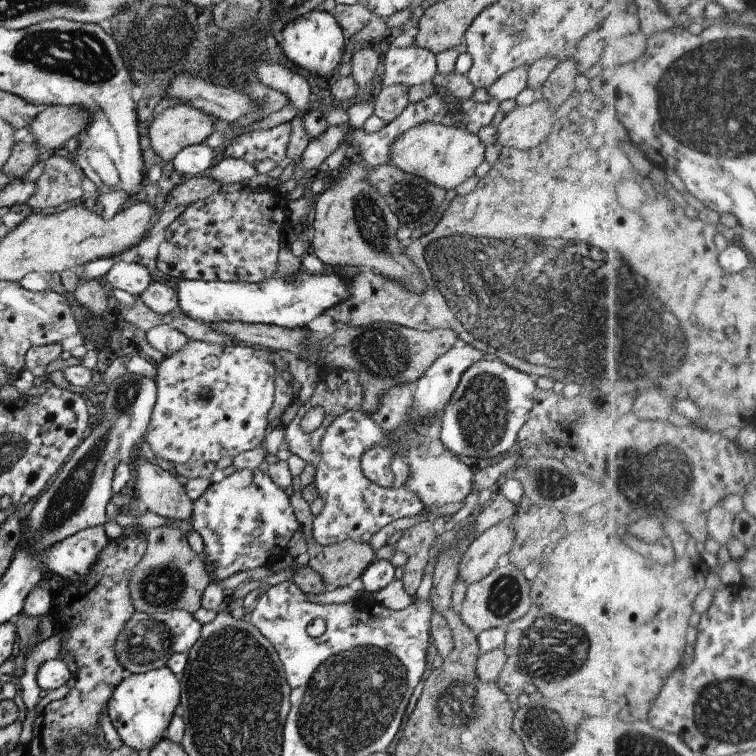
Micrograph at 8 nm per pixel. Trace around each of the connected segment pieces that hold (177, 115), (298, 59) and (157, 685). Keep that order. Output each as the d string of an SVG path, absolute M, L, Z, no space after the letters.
M178 104L163 110L149 127L149 138L152 150L164 162L171 162L184 147L204 142L214 132L213 120L216 119L190 105Z
M320 8L311 10L310 13L303 14L295 21L288 22L281 30L283 40L282 48L290 62L306 68L310 72L320 76L333 79L333 71L346 61L350 51L348 50L348 40L344 36L344 31L340 28L339 22L327 11L320 11Z
M168 666L145 673L127 674L122 679L108 701L107 711L124 745L145 755L166 738L168 725L181 701L183 688L179 679Z

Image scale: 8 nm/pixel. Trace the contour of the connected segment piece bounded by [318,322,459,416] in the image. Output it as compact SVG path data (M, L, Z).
M375 322L359 327L337 329L323 338L318 345L319 366L334 366L359 374L363 384L362 412L371 415L379 407L379 398L394 385L414 384L434 362L448 352L459 336L455 330L441 328L431 331L419 331L410 327Z

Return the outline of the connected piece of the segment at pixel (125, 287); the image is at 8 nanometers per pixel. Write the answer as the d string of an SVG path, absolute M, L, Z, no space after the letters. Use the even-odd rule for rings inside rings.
M118 261L104 277L114 289L129 292L131 295L141 295L152 282L148 268L136 261L126 263Z

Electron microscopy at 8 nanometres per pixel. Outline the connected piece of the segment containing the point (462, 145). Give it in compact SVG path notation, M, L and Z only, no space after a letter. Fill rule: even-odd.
M422 123L401 134L395 140L391 146L388 164L423 178L447 190L451 195L456 186L460 186L470 176L474 176L474 170L484 162L484 149L485 144L477 134L469 133L454 125Z

